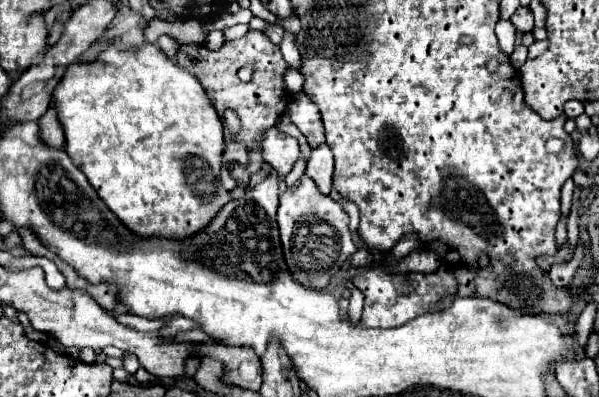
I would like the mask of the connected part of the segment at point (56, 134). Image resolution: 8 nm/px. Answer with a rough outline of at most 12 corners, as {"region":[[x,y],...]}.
{"region":[[49,108],[39,118],[43,142],[61,148],[63,130]]}

